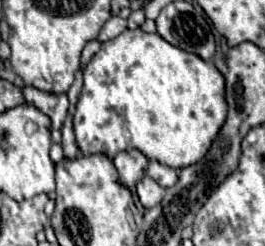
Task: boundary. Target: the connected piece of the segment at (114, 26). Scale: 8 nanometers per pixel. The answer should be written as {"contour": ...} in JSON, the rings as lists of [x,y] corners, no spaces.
{"contour":[[[111,16],[111,18],[105,22],[103,30],[99,32],[97,40],[99,40],[99,42],[107,42],[107,38],[115,38],[115,34],[121,34],[125,28],[127,28],[127,20],[123,20],[123,18],[119,18],[119,16]]]}

